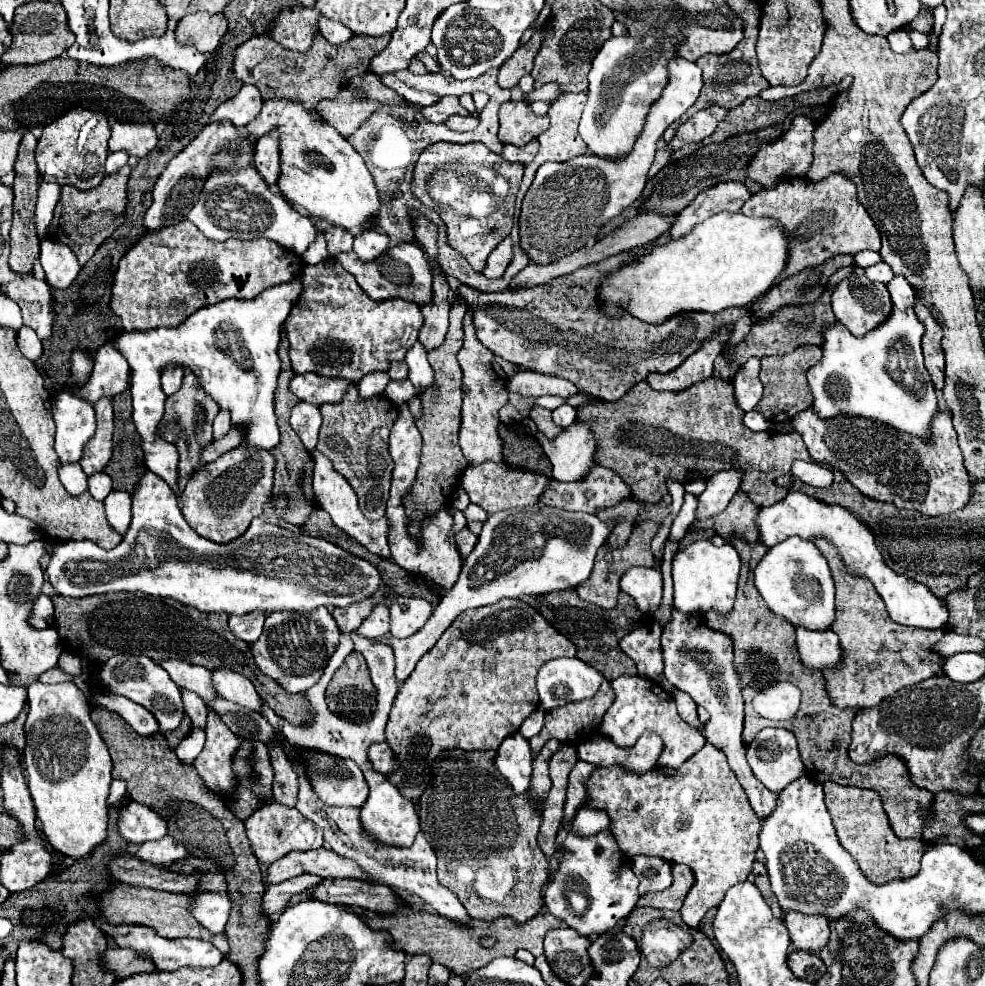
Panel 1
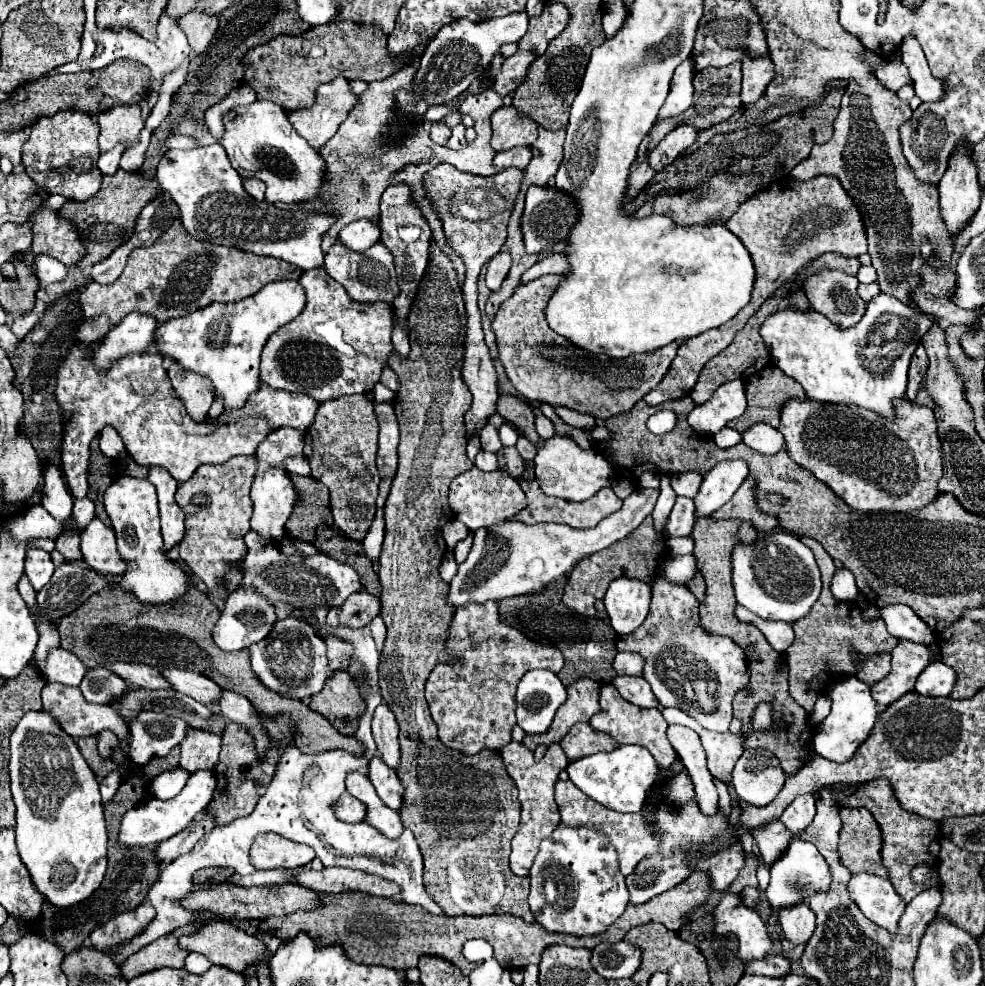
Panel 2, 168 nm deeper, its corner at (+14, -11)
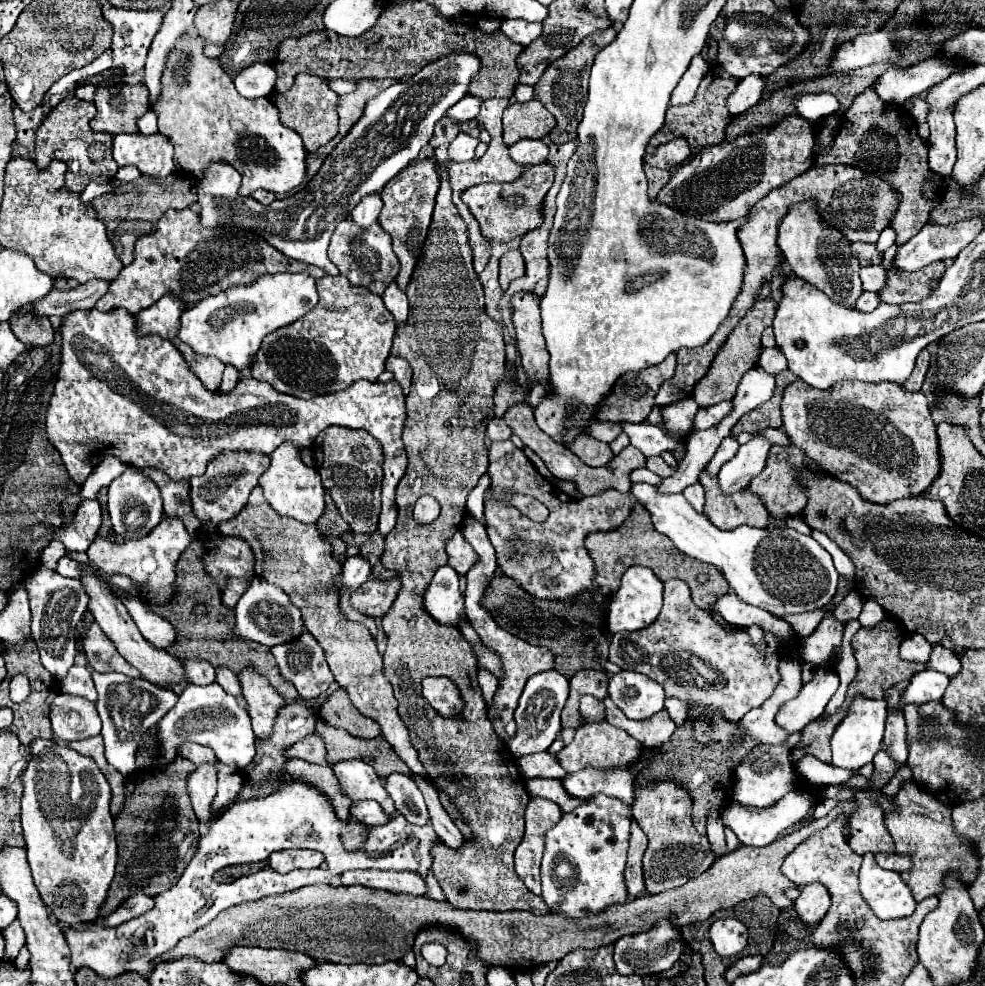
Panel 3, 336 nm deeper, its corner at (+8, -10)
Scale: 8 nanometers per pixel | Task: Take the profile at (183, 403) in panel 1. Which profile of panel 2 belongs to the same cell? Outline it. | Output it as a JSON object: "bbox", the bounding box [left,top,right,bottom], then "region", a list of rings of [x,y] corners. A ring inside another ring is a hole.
{"bbox":[168,361,214,423],"region":[[[168,361],[168,377],[176,391],[176,397],[184,403],[186,413],[196,423],[202,423],[208,417],[208,409],[214,401],[212,391],[208,391],[208,379],[200,379],[200,375],[182,371],[182,367],[172,361]]]}

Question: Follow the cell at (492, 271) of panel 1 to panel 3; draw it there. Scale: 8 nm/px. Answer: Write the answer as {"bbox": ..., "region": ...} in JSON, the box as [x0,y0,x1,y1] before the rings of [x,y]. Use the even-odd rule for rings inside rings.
{"bbox":[500,250,526,290],"region":[[[510,250],[500,258],[500,286],[502,286],[502,290],[506,290],[512,280],[522,278],[524,274],[526,274],[526,264],[518,250]]]}

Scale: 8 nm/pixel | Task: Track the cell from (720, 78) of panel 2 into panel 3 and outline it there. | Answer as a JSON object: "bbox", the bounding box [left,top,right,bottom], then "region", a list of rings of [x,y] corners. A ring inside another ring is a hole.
{"bbox":[649,68,738,154],"region":[[[714,68],[706,74],[706,78],[700,82],[698,90],[696,90],[696,96],[690,104],[686,106],[672,106],[666,110],[666,122],[664,126],[656,133],[656,136],[652,136],[649,146],[656,148],[674,138],[686,138],[686,142],[690,144],[690,150],[692,154],[698,152],[698,148],[706,148],[706,146],[714,146],[714,144],[720,144],[726,136],[726,126],[732,122],[732,116],[728,114],[726,110],[726,98],[736,90],[738,86],[738,78],[732,78],[730,74],[726,74],[724,70],[720,68]]]}

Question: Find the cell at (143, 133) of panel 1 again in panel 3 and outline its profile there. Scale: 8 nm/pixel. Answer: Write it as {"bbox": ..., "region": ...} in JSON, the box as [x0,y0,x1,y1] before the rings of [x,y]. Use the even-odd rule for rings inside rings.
{"bbox":[90,82,150,134],"region":[[[120,82],[116,86],[98,86],[94,94],[96,116],[90,120],[90,126],[96,132],[116,134],[134,134],[138,118],[150,110],[148,88],[138,84]]]}

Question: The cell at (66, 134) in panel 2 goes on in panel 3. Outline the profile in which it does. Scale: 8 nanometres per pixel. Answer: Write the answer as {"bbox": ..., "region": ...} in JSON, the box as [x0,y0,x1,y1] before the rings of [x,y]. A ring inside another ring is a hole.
{"bbox":[34,96,118,192],"region":[[[76,96],[64,98],[58,106],[52,108],[50,116],[44,118],[42,126],[36,132],[36,156],[34,162],[38,168],[46,168],[54,158],[66,162],[66,186],[68,190],[82,192],[90,182],[112,180],[118,164],[112,158],[112,136],[108,132],[94,132],[90,128],[90,118],[94,118],[96,106],[92,102],[80,100]]]}

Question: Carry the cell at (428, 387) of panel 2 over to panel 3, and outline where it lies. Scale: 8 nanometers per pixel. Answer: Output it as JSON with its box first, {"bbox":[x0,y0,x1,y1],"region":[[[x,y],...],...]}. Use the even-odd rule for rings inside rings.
{"bbox":[382,162,550,914],"region":[[[446,162],[440,164],[440,178],[442,182],[436,196],[432,224],[428,228],[428,236],[412,272],[412,278],[406,286],[410,314],[406,324],[396,330],[392,344],[392,356],[400,356],[410,362],[414,370],[414,380],[412,390],[406,396],[406,426],[402,436],[408,454],[408,470],[396,490],[398,522],[394,530],[386,536],[386,550],[382,554],[382,564],[390,570],[398,570],[402,582],[402,588],[392,608],[382,618],[382,628],[388,636],[388,646],[384,652],[384,674],[394,688],[398,712],[406,728],[410,730],[410,740],[420,754],[420,762],[432,764],[430,778],[438,788],[448,792],[458,810],[466,814],[466,822],[470,822],[470,828],[474,830],[474,842],[466,842],[462,850],[446,850],[442,842],[434,846],[434,874],[446,894],[446,900],[452,906],[464,910],[524,910],[532,914],[548,914],[550,908],[546,906],[546,902],[540,896],[532,894],[514,870],[514,852],[524,838],[524,810],[528,806],[530,796],[514,756],[510,754],[510,750],[506,750],[506,744],[496,736],[492,722],[484,712],[484,698],[476,680],[478,668],[474,656],[470,654],[470,644],[464,640],[460,630],[438,626],[438,622],[434,622],[430,614],[422,610],[422,594],[430,584],[430,578],[442,564],[446,564],[444,544],[460,528],[466,516],[466,498],[480,480],[480,476],[488,470],[488,448],[484,444],[486,424],[494,418],[492,396],[496,384],[504,376],[506,364],[502,326],[494,322],[484,310],[482,284],[472,266],[468,226],[460,218],[458,208],[452,202],[452,188],[448,180],[450,174]],[[424,494],[430,494],[442,506],[438,520],[430,524],[418,524],[412,518],[414,504]],[[426,676],[450,678],[460,688],[460,698],[464,702],[460,714],[444,718],[428,704],[428,700],[422,696],[422,678]]]}

